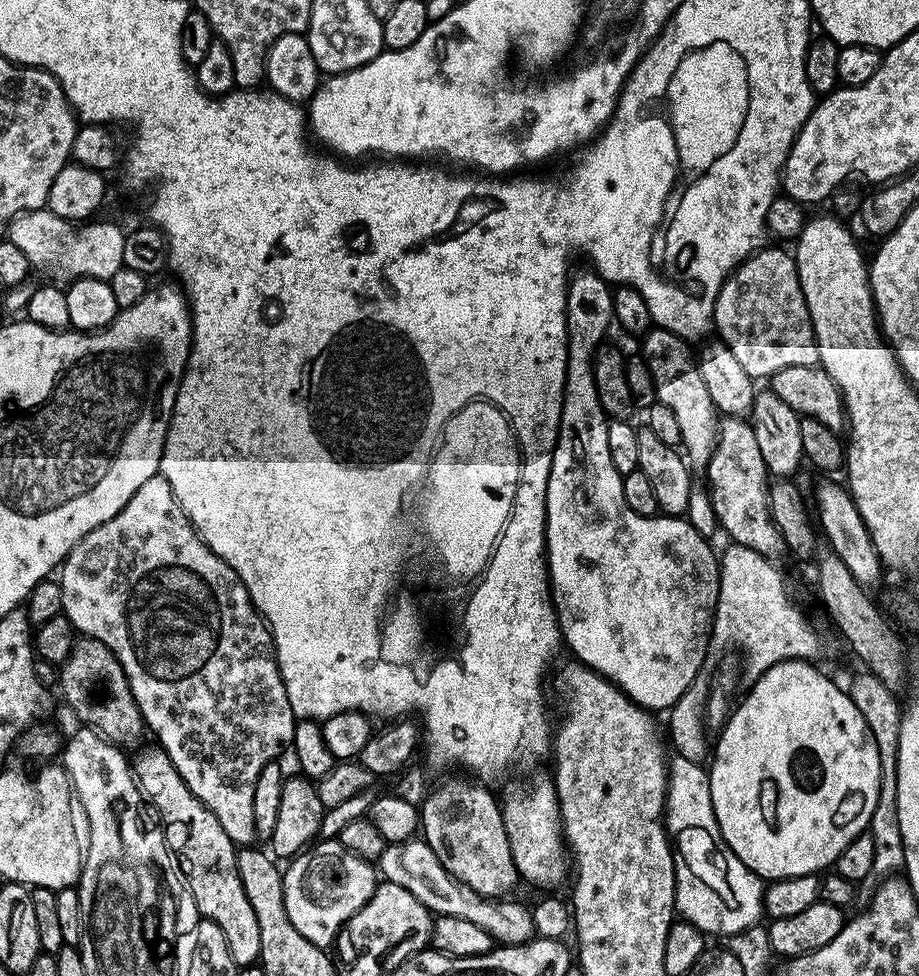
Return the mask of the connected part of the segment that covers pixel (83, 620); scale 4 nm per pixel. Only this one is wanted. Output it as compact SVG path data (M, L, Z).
M154 475L146 478L146 482L142 482L142 486L138 486L138 490L134 490L134 494L130 498L130 502L126 502L126 506L122 506L122 510L118 514L114 514L114 518L110 518L110 522L102 522L102 526L98 526L94 530L90 530L90 534L86 534L74 547L70 550L70 554L64 559L63 564L58 569L58 579L60 581L60 589L62 590L62 612L68 617L68 621L72 623L73 629L81 637L97 640L102 642L102 646L106 646L114 654L114 658L118 658L118 662L122 666L122 670L126 674L126 678L130 682L130 690L134 702L138 706L138 710L142 714L147 731L156 735L155 743L163 748L164 753L170 758L170 762L174 762L174 766L178 770L178 774L182 774L182 778L186 782L186 786L190 786L200 801L205 804L214 814L214 818L218 818L218 822L222 822L222 830L226 830L226 834L230 834L232 843L237 846L248 846L257 839L256 827L254 826L254 786L258 782L258 774L262 774L262 770L267 764L273 763L286 749L291 745L294 738L294 726L297 722L297 716L290 710L290 698L286 698L286 686L282 682L282 674L280 667L276 661L276 644L272 641L272 631L268 629L264 622L264 617L257 612L256 607L252 604L250 594L246 590L246 586L242 582L242 578L238 578L238 574L228 563L222 558L218 558L218 554L214 554L214 550L210 550L210 546L206 546L206 542L196 532L196 527L188 520L188 515L182 510L182 506L174 498L174 490L170 490L170 482L166 482L166 478L162 475Z

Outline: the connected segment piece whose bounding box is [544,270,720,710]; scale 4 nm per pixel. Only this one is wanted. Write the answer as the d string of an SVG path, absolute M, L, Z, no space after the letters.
M594 270L580 272L571 277L568 286L568 361L566 362L566 382L564 383L564 401L560 415L560 429L552 455L550 478L546 490L546 518L544 519L544 547L548 561L548 582L552 589L552 603L556 605L556 617L560 623L560 634L566 648L573 652L579 663L585 664L592 671L600 673L621 688L631 700L642 708L649 710L667 710L671 708L682 694L686 694L686 686L694 682L694 678L705 667L708 659L709 635L715 618L716 603L719 600L720 561L717 549L708 545L708 540L688 521L688 518L657 514L643 516L634 514L630 506L626 506L626 498L622 494L624 477L614 470L614 461L610 458L610 445L606 439L606 430L610 417L602 410L602 402L598 402L598 386L594 386L594 370L592 363L596 351L605 343L608 327L613 327L612 293L607 280L601 278Z

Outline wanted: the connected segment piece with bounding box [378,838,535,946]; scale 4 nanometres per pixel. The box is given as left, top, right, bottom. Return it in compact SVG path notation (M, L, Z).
M413 838L402 843L388 844L378 861L381 877L390 884L410 891L418 902L433 915L464 918L490 933L493 941L507 946L525 944L533 939L533 918L531 909L513 898L491 898L478 893L465 883L458 882L449 874L430 846L420 838Z

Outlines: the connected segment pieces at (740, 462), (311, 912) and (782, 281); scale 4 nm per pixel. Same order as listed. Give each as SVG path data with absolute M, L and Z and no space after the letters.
M724 416L719 421L716 434L716 448L712 451L712 457L706 469L708 475L708 496L712 499L712 512L716 515L718 523L724 527L724 532L731 543L741 544L756 550L758 554L769 558L776 558L779 552L785 551L784 539L774 526L768 509L768 485L770 473L766 462L762 462L762 450L758 446L758 438L754 438L754 430L747 419L734 416Z
M339 839L323 840L315 846L309 847L291 861L289 868L283 869L284 897L286 898L286 914L290 914L290 922L294 922L298 934L314 946L327 949L335 945L336 935L340 928L358 909L374 894L378 883L378 872L369 861L350 854L341 846Z
M765 246L725 280L714 306L714 332L750 377L770 378L786 366L819 365L814 326L791 251Z

